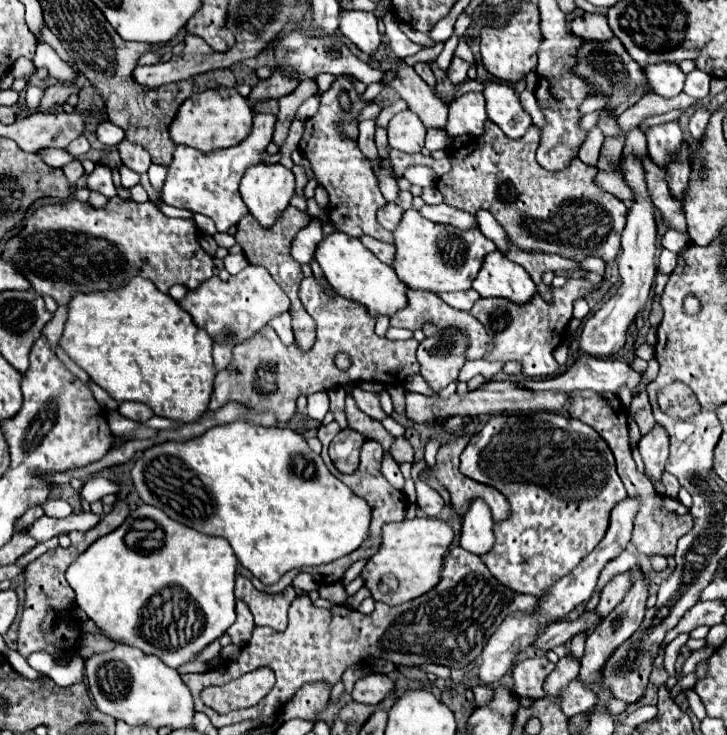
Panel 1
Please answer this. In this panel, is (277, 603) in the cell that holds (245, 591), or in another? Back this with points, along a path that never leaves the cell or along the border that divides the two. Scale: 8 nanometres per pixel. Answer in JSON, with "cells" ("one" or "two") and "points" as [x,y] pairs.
{"cells":"one","points":[[261,607]]}

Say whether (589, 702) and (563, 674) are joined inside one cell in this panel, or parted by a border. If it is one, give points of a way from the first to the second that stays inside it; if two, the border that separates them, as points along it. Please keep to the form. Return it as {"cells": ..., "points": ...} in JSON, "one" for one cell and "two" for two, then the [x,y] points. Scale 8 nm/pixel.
{"cells":"two","points":[[557,698],[558,695],[561,694],[562,689],[566,688],[567,684],[571,683],[571,680],[574,680],[576,677],[578,677]]}

